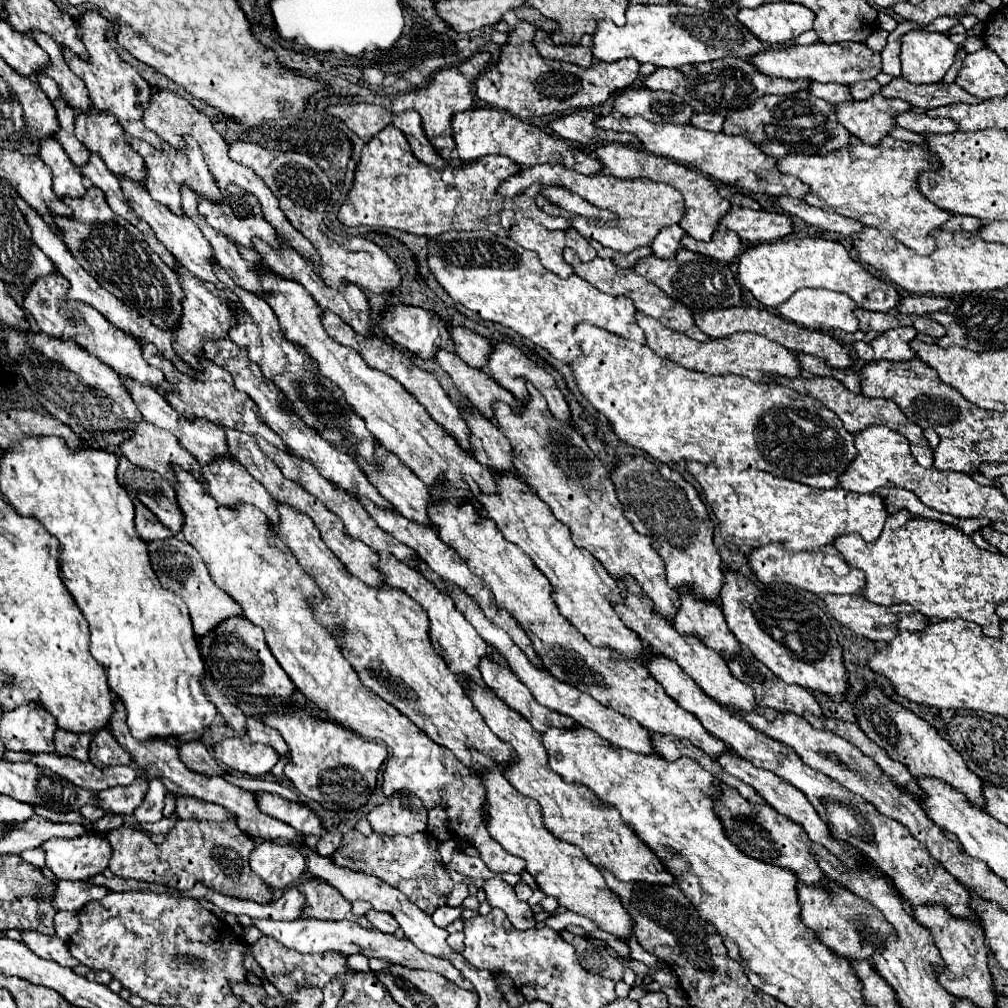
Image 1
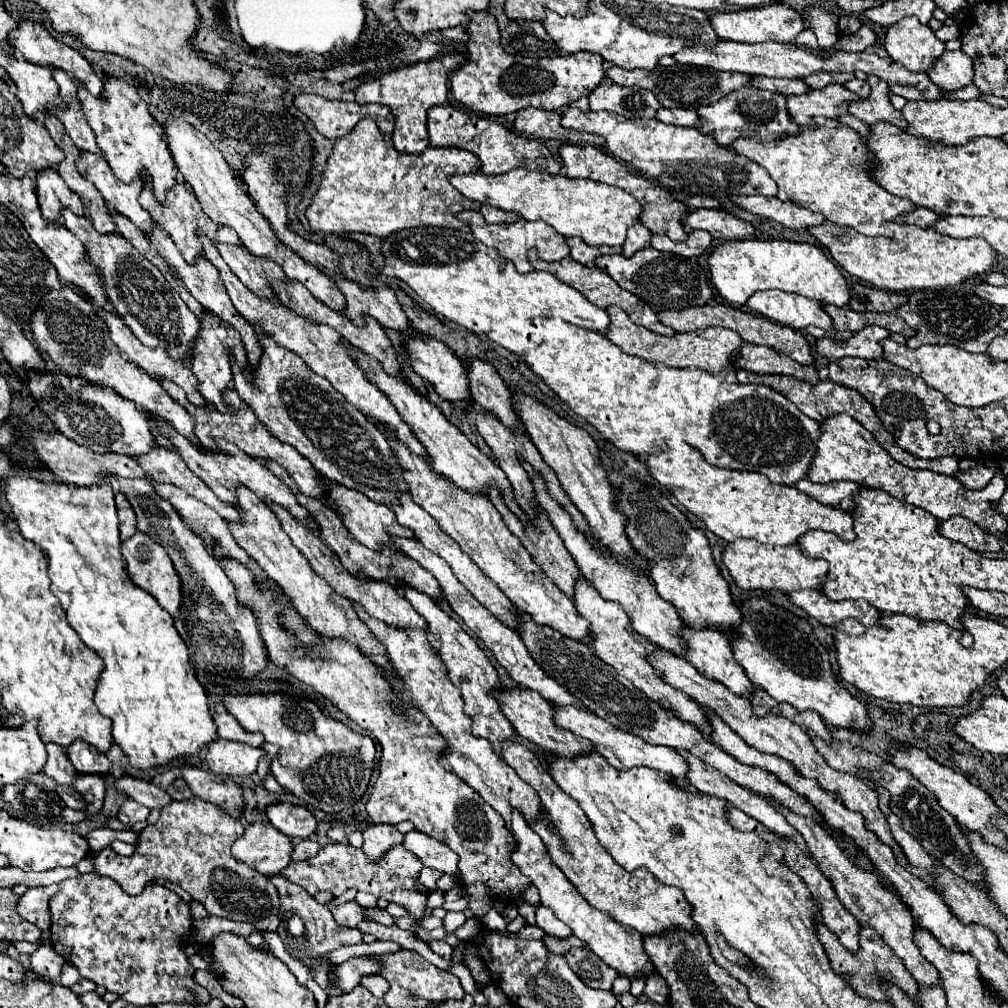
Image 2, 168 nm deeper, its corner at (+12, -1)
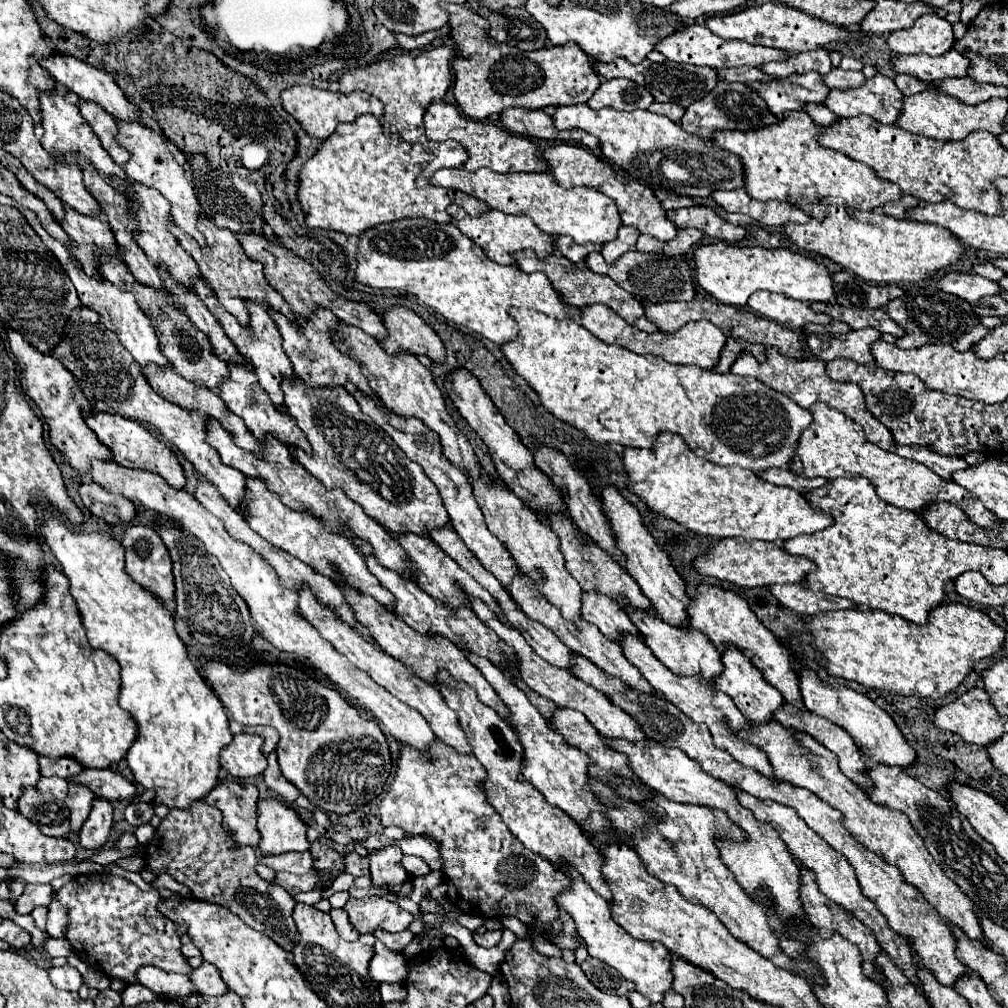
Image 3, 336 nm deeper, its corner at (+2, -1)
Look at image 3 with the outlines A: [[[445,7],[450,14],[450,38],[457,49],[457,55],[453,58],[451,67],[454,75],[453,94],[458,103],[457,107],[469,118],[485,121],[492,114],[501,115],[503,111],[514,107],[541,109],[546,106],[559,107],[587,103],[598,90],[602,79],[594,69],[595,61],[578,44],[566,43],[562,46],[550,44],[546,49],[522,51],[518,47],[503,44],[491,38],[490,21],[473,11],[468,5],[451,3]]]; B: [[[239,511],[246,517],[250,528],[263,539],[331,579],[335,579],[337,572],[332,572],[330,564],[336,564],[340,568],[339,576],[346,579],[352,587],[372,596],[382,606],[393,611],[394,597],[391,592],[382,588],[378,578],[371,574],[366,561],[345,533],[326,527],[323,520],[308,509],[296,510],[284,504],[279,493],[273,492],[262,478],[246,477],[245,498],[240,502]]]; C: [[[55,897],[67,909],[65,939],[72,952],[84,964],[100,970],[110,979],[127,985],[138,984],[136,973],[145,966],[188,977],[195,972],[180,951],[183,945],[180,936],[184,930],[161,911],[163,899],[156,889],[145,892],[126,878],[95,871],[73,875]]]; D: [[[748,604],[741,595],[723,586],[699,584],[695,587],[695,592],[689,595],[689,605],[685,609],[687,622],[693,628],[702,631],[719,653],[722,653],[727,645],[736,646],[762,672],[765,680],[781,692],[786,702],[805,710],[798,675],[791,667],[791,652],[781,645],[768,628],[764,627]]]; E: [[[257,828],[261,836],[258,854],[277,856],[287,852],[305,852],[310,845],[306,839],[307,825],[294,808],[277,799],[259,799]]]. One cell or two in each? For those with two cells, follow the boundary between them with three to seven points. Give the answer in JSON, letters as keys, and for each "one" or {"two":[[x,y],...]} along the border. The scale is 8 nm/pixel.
{"A":"one","B":"one","C":"one","D":"one","E":"one"}

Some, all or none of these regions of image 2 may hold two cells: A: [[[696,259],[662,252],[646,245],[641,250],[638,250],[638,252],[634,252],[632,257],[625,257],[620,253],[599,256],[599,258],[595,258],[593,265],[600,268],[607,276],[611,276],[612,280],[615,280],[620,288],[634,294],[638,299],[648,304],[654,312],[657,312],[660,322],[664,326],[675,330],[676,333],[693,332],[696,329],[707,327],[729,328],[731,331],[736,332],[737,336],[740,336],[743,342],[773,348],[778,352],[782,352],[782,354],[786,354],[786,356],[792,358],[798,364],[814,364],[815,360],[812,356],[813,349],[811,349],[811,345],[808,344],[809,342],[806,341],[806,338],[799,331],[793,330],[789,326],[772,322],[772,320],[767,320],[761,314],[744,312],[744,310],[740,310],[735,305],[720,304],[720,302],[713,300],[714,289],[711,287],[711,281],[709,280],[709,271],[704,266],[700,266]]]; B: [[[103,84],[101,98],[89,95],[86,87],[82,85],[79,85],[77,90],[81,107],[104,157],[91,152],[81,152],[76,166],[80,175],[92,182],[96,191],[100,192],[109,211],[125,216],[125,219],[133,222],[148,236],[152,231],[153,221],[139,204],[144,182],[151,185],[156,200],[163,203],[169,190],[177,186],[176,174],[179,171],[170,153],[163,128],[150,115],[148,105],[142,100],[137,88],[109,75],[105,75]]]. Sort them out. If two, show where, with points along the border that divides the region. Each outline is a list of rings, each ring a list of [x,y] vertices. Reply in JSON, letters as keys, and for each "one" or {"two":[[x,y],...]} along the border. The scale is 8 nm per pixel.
{"A":{"two":[[712,300],[701,305],[683,307],[681,309],[661,309],[657,313]]},"B":{"two":[[104,157],[111,171],[118,179],[123,182],[134,180],[141,180],[143,182]]}}

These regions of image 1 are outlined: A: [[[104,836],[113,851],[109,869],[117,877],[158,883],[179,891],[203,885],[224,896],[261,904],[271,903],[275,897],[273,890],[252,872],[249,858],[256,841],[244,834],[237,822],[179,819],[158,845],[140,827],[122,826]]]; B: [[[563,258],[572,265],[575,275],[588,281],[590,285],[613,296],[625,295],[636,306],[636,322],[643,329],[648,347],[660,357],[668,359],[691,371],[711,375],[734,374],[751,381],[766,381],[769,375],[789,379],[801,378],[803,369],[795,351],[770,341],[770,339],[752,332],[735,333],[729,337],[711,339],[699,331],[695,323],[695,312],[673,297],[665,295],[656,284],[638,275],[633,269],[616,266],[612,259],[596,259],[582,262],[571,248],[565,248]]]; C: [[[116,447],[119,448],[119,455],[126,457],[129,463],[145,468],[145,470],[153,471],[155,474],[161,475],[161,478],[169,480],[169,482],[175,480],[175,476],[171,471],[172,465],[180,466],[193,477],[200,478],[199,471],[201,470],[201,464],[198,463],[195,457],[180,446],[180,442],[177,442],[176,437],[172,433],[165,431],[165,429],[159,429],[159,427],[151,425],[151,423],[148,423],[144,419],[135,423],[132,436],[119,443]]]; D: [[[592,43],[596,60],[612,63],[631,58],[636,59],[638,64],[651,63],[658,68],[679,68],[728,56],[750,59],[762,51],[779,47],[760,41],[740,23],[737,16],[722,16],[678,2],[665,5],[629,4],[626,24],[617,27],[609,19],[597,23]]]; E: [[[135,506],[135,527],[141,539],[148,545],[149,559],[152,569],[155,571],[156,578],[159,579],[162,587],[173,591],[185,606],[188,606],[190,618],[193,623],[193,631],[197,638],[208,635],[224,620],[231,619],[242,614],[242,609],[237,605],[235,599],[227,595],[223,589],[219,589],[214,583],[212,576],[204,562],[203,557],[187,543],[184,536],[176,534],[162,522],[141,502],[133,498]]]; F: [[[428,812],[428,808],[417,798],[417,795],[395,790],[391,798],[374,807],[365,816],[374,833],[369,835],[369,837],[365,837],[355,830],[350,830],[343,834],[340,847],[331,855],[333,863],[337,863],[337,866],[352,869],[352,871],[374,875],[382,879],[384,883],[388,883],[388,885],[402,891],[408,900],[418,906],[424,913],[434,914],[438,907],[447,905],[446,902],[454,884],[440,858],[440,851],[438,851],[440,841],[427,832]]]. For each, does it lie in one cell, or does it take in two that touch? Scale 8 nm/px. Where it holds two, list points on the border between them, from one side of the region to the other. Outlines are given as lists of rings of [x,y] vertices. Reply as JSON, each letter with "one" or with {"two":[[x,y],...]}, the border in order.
{"A":"one","B":{"two":[[637,312],[643,312],[696,340],[706,341],[711,339]]},"C":"one","D":"one","E":{"two":[[177,534],[161,539],[146,543]]},"F":{"two":[[426,830],[411,834],[374,832]]}}

